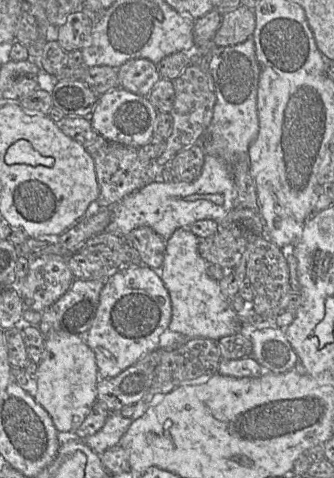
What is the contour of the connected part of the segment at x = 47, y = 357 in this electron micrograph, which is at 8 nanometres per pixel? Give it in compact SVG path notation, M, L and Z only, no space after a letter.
M55 332L46 337L42 359L38 365L35 398L47 411L57 432L63 438L75 438L74 432L97 401L97 386L100 378L96 355L83 336Z

